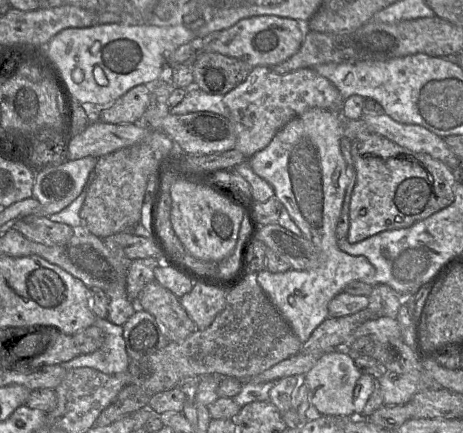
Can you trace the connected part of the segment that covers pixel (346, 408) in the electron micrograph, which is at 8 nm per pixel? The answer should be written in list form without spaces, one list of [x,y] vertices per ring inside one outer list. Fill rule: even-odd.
[[[343,349],[323,354],[315,365],[303,376],[308,387],[308,399],[312,406],[312,415],[333,417],[355,417],[354,388],[362,376],[356,367],[354,358]]]

